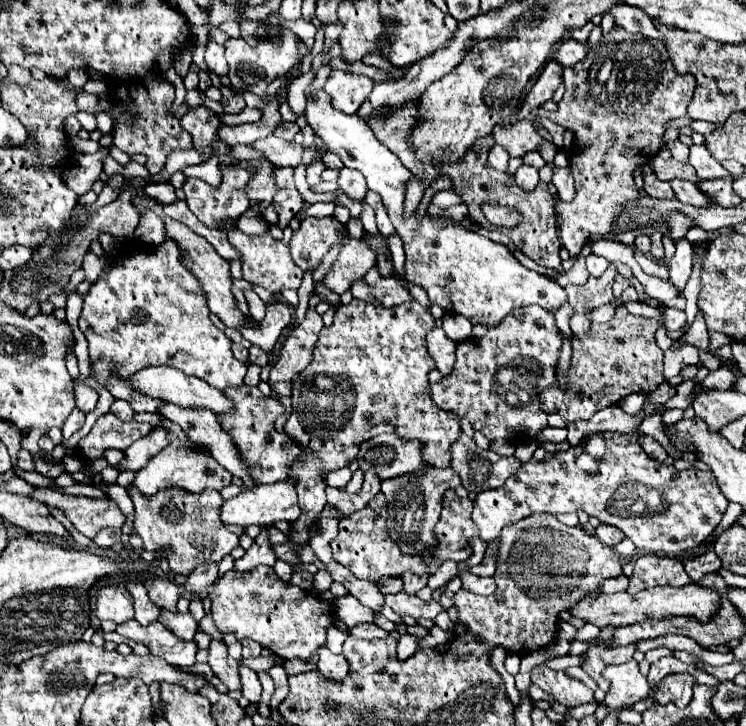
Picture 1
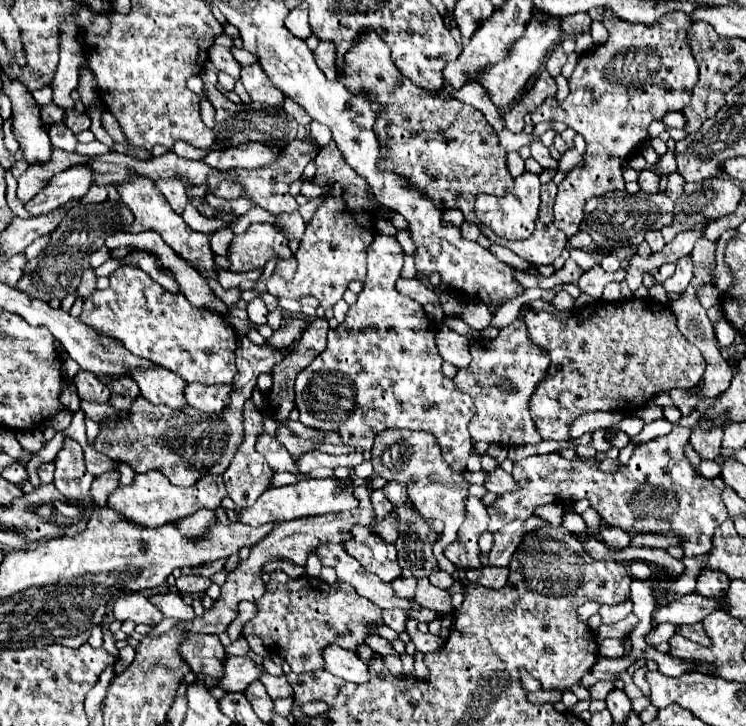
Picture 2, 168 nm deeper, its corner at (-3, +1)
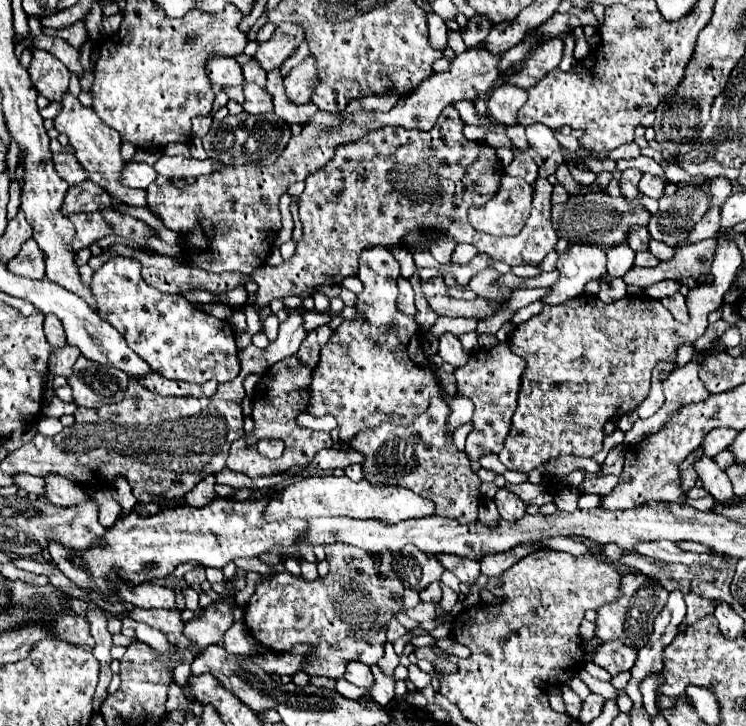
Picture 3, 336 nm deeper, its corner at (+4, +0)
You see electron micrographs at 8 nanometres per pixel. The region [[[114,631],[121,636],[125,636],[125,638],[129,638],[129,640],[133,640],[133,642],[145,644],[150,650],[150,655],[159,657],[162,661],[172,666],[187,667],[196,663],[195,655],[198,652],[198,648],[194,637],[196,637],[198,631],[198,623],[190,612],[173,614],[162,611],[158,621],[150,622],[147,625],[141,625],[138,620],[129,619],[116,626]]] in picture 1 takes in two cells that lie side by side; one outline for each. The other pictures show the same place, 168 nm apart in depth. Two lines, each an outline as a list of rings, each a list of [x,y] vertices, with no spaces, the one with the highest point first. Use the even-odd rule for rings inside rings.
[[[162,611],[158,621],[182,641],[193,641],[196,637],[198,623],[190,612],[173,614]]]
[[[129,619],[116,626],[114,631],[133,642],[145,644],[150,650],[150,655],[159,657],[172,666],[187,667],[196,663],[195,655],[198,648],[195,640],[182,641],[174,637],[174,634],[170,630],[166,630],[159,621],[141,625],[138,620]]]

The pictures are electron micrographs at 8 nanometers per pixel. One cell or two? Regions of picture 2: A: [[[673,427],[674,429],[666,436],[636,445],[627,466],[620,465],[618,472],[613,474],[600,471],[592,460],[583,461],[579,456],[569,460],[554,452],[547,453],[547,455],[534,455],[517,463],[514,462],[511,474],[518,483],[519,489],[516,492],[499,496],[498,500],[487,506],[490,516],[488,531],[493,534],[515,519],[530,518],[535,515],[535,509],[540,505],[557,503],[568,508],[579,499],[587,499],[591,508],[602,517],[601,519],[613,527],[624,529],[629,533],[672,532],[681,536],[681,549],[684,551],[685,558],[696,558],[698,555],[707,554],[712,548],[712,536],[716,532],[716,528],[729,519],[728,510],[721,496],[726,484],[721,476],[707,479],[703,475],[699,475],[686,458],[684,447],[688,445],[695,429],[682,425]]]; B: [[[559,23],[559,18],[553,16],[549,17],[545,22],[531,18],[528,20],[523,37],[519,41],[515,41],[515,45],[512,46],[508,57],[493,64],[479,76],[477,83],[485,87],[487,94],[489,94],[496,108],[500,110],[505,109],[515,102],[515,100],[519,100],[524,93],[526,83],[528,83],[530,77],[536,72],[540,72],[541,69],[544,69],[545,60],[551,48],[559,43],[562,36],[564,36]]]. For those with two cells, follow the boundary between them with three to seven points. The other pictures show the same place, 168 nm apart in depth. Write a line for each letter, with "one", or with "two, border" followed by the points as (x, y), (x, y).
A: one
B: one

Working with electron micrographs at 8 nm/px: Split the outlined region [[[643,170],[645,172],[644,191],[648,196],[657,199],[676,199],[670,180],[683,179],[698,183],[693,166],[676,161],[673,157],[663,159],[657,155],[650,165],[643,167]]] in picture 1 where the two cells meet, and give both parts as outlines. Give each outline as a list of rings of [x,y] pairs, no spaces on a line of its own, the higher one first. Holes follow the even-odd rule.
[[[657,155],[657,157],[652,159],[650,165],[652,166],[651,172],[655,173],[655,176],[659,180],[670,181],[683,179],[698,183],[693,166],[688,163],[676,161],[673,157],[663,159]]]
[[[646,165],[645,167],[643,167],[643,170],[645,172],[645,184],[643,188],[645,189],[644,191],[648,196],[665,200],[676,199],[670,181],[659,180],[659,178],[655,176],[655,173],[651,172],[651,165]]]

